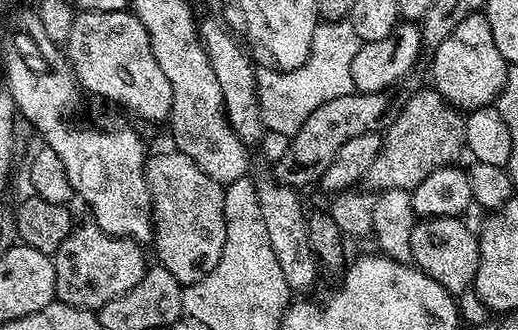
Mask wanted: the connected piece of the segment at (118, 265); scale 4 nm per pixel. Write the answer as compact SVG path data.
M97 224L75 225L69 236L52 255L54 264L54 292L57 301L66 302L84 310L97 311L99 306L116 300L124 292L136 288L148 269L142 255L143 247L133 238L115 238L106 234Z

